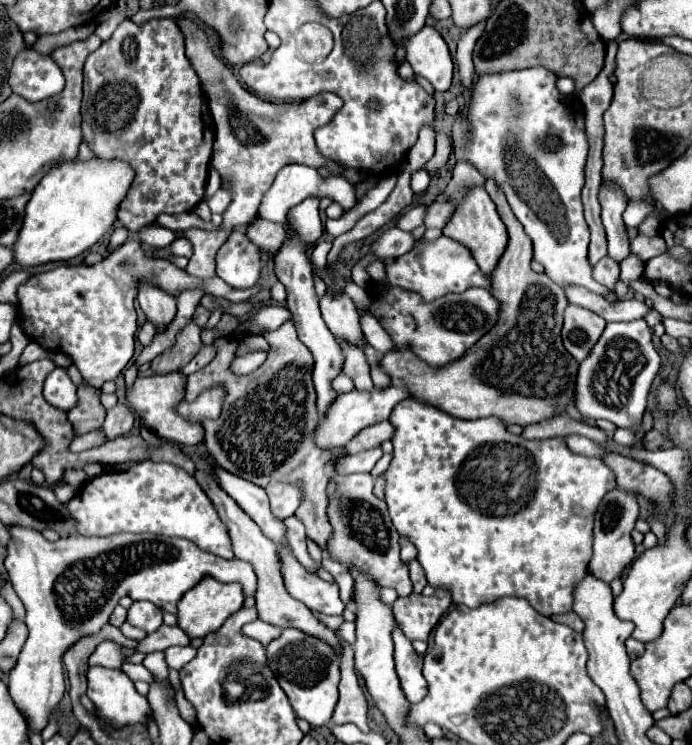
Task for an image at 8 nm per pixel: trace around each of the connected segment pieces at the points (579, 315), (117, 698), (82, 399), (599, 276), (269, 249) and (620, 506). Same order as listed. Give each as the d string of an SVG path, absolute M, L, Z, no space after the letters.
M569 305L565 309L565 323L561 329L561 339L565 349L577 359L583 361L589 355L589 349L601 337L601 329L605 323L597 313L583 309L579 305Z
M89 667L87 671L87 697L93 701L95 709L97 709L97 717L113 727L113 729L121 729L125 725L149 725L151 717L153 717L153 709L147 701L147 697L139 695L137 689L133 687L131 679L121 671L121 669L107 669L107 667Z
M81 383L77 387L77 395L79 395L79 403L75 409L71 409L67 413L67 419L73 425L75 435L85 435L89 431L95 431L103 425L105 419L105 407L101 405L99 397L101 397L101 389L95 389L87 383Z
M605 255L597 265L593 265L593 277L605 285L607 289L613 291L615 287L615 281L619 277L619 263L615 259L611 259L609 255Z
M255 219L247 227L247 237L271 259L275 259L277 251L283 247L283 241L287 241L287 233L283 225L277 225L265 219Z
M611 489L609 493L605 493L605 497L597 507L595 525L593 525L593 557L589 563L589 571L595 577L611 583L633 561L635 549L631 541L631 531L635 527L637 517L639 517L639 505L635 495L621 489Z

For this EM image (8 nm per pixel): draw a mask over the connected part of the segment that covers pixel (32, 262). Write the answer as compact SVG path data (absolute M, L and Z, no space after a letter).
M93 157L87 163L77 159L53 167L35 187L25 207L23 227L19 229L17 241L11 245L13 263L37 267L51 261L67 261L87 251L113 227L117 205L121 197L125 197L131 181L133 167L123 161L101 161Z

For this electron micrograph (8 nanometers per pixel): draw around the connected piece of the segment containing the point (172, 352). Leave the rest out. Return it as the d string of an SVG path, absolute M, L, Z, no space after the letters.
M191 319L179 333L177 333L177 341L171 349L167 349L165 353L161 353L159 357L155 357L151 361L151 369L155 373L171 373L171 371L179 371L185 363L189 363L197 351L201 349L201 329L195 325L195 321Z

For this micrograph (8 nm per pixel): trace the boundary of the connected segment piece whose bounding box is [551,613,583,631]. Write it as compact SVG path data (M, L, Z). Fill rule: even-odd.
M567 613L567 615L557 615L557 617L551 617L553 621L557 623L565 623L567 627L575 629L575 631L583 631L583 621L575 615L575 613Z

